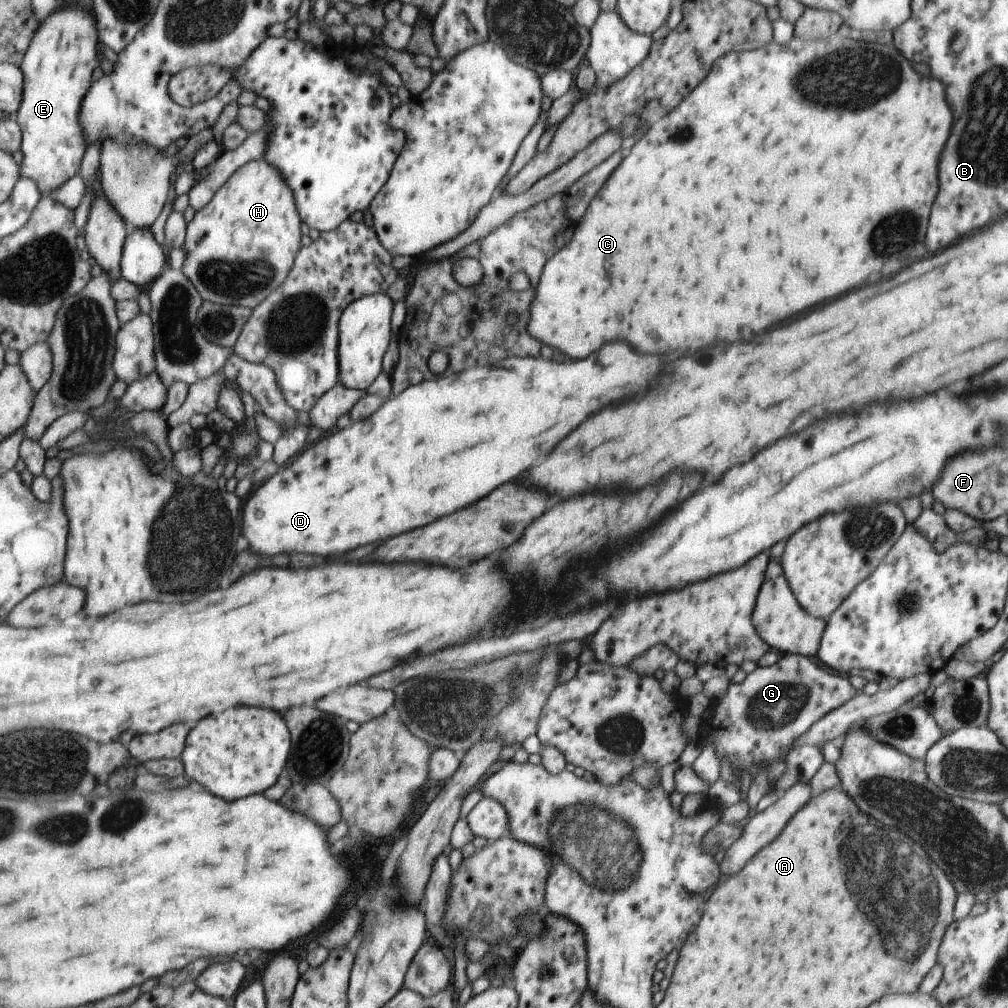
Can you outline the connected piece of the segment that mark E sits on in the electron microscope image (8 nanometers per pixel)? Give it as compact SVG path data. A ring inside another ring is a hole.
M65 5L64 9L54 12L44 23L31 41L27 55L20 66L26 80L23 89L23 101L14 118L21 131L22 174L25 178L35 181L42 195L52 193L70 178L79 175L87 150L86 136L80 123L82 100L92 86L92 70L98 66L96 60L96 20L83 5Z

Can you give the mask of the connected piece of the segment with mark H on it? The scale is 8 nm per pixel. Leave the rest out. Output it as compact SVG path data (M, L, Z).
M262 159L248 162L244 164L239 170L236 170L230 179L214 194L214 197L202 211L196 211L194 219L187 225L187 239L183 245L186 250L186 260L184 260L183 268L184 275L192 282L196 291L200 294L203 301L207 301L218 305L231 305L254 309L259 307L268 296L284 283L288 272L292 269L295 262L296 254L302 247L301 242L301 219L297 212L295 199L293 198L291 189L283 182L283 178L276 171L276 168L270 167L266 161Z

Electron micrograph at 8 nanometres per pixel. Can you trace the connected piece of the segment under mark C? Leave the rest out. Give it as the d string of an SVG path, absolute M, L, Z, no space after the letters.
M840 33L834 34L829 38L807 41L806 46L802 50L792 50L790 46L780 45L777 43L769 43L766 47L761 47L752 51L731 51L730 53L720 56L712 66L710 73L706 79L692 90L684 98L681 104L678 104L672 111L664 112L663 118L658 122L654 122L648 132L635 142L634 146L625 152L622 162L618 168L610 174L610 178L604 182L604 186L598 190L598 194L594 196L594 200L588 205L588 210L584 214L584 218L575 222L574 236L568 241L566 246L563 246L542 269L538 286L536 286L536 294L534 300L530 304L530 318L528 321L528 334L536 340L540 340L541 344L558 348L560 352L564 352L566 356L570 356L572 360L582 360L586 356L590 356L592 352L600 350L606 342L616 342L616 340L624 340L628 342L628 346L632 346L636 352L640 354L668 354L672 352L672 356L676 356L676 352L684 352L684 348L696 348L696 344L716 344L718 342L744 342L744 340L752 340L756 334L792 318L796 312L814 306L814 304L822 304L826 300L834 300L854 288L860 288L868 282L868 278L872 274L880 274L884 268L884 254L906 254L906 268L908 264L912 264L912 252L916 248L916 244L924 242L924 234L926 234L926 224L929 221L934 199L939 191L939 166L938 156L950 136L950 126L952 126L952 114L948 112L948 104L944 100L944 86L938 84L938 80L932 78L924 78L920 74L916 74L912 70L911 62L893 45L868 44L868 42L856 42L850 38L845 38Z

